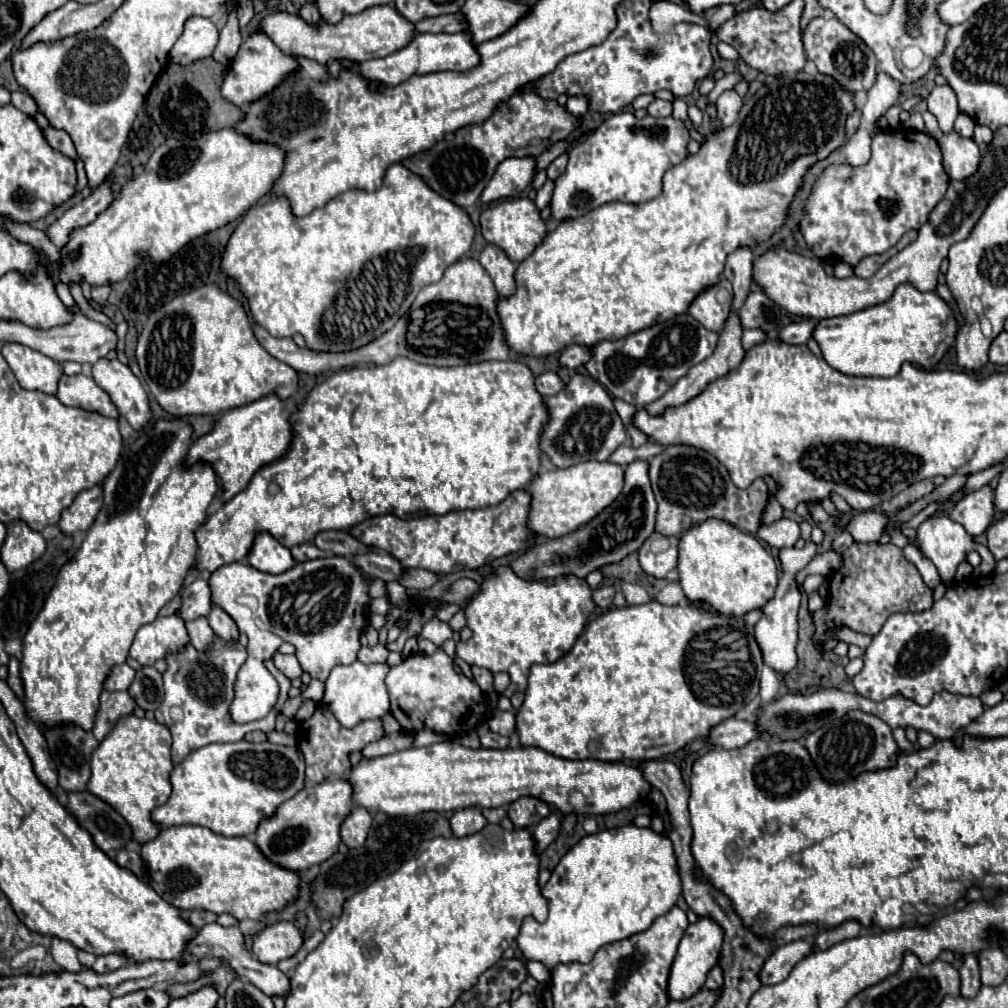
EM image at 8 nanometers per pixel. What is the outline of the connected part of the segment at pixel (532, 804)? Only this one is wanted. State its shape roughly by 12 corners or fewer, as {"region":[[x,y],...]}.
{"region":[[525,796],[509,806],[515,828],[539,824],[551,810],[543,800]]}

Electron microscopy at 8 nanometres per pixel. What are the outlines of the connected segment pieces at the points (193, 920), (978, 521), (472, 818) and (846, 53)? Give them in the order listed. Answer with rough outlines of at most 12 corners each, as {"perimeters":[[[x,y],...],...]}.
{"perimeters":[[[193,910],[185,914],[185,920],[193,928],[201,928],[213,922],[217,916],[213,912]],[[985,484],[963,496],[949,518],[971,536],[995,516],[993,488]],[[477,808],[457,810],[451,818],[455,836],[477,834],[487,820]],[[837,18],[803,30],[809,60],[845,90],[875,84],[875,54]]]}

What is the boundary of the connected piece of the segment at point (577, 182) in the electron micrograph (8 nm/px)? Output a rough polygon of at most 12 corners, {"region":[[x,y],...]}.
{"region":[[607,118],[569,152],[551,216],[661,194],[687,156],[675,118]]}

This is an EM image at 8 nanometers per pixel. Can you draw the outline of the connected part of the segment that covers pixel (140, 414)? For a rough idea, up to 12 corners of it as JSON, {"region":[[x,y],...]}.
{"region":[[101,358],[93,380],[141,430],[153,420],[149,394],[129,366]]}

